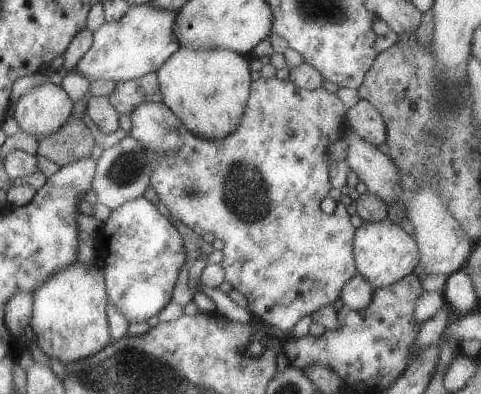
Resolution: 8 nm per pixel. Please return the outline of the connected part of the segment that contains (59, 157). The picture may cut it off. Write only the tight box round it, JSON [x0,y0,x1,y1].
[38,117,95,167]

